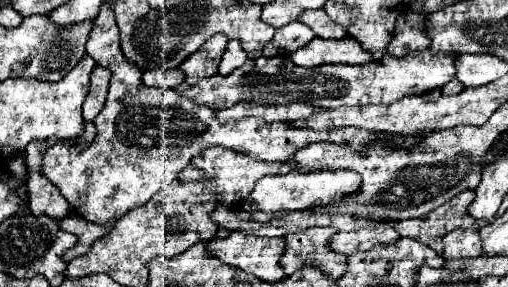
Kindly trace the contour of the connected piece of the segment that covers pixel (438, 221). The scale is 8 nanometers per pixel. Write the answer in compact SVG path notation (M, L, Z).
M465 190L445 202L441 208L429 212L423 218L409 218L393 222L401 237L410 237L441 254L441 236L457 228L473 229L474 218L467 212L467 206L475 198L474 190Z

